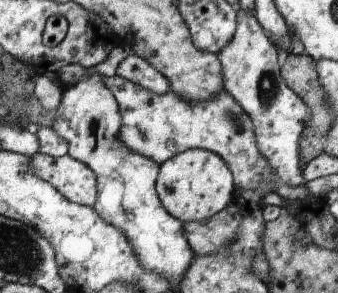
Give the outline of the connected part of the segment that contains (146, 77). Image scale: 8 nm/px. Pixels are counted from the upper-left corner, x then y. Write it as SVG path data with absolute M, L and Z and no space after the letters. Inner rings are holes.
M131 54L124 58L119 63L116 74L155 94L163 94L170 89L170 81L166 75L138 54Z

